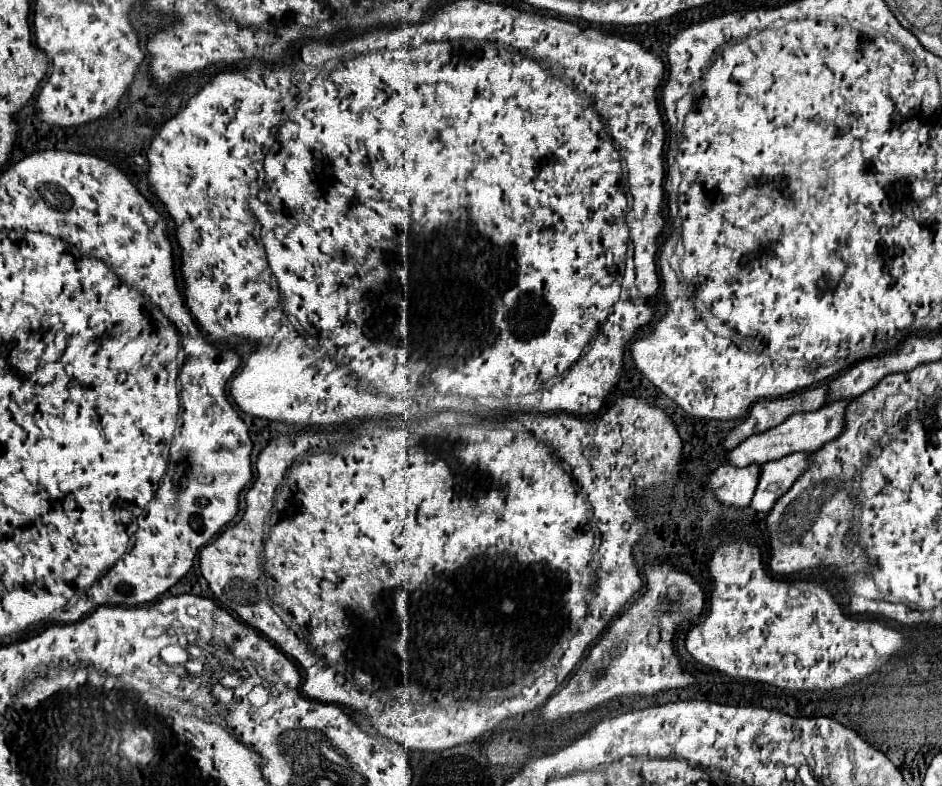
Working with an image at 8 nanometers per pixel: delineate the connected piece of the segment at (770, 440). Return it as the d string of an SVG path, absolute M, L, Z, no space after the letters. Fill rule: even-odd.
M843 398L843 400L835 400L815 412L805 412L805 414L793 414L791 418L787 418L783 424L747 438L743 444L739 444L735 450L731 450L727 454L729 464L733 466L747 466L747 464L765 464L777 458L783 458L787 454L793 452L813 452L819 450L819 446L835 440L841 436L843 428L845 428L845 410L851 404L851 398Z

